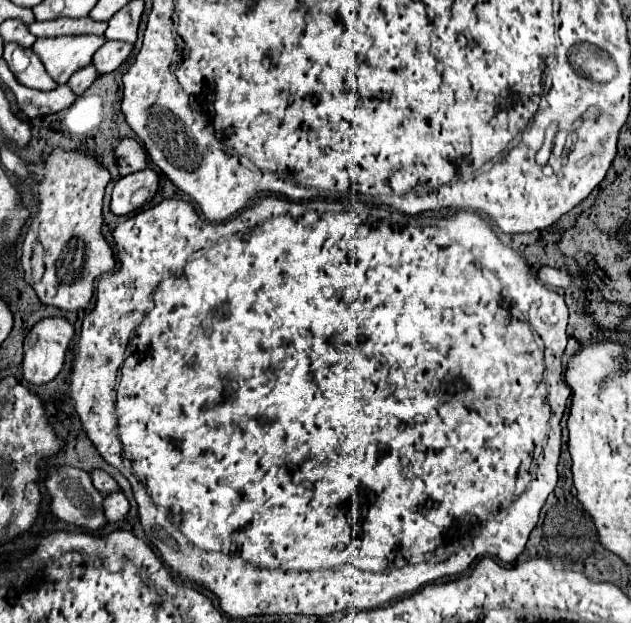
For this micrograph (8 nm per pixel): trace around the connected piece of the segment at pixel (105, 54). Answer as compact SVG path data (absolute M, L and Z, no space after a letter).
M106 41L92 57L92 65L96 67L96 71L100 75L104 73L112 73L114 69L118 69L124 59L130 55L132 45L126 41Z

